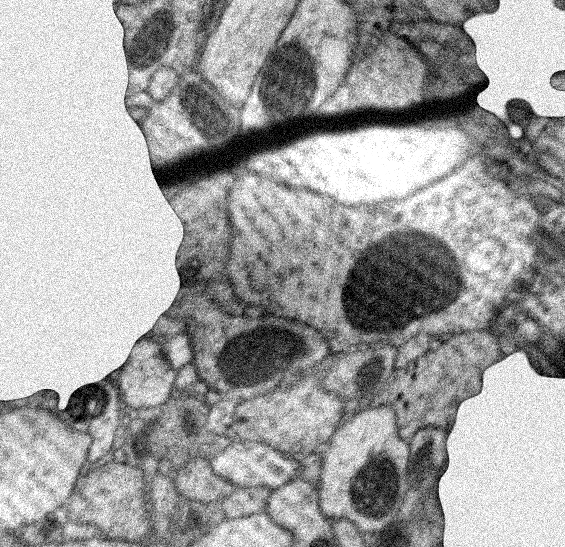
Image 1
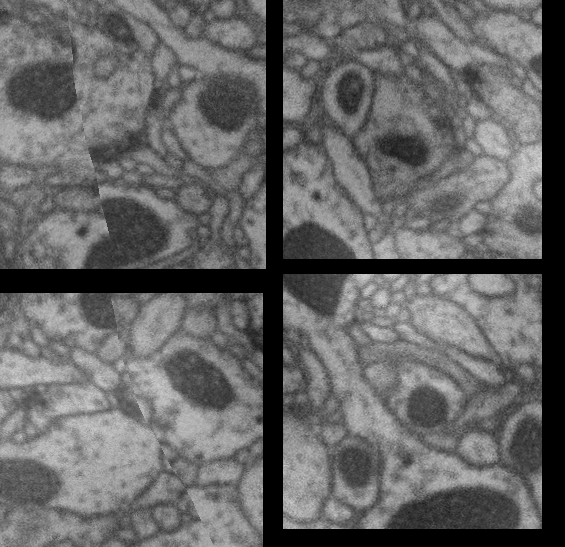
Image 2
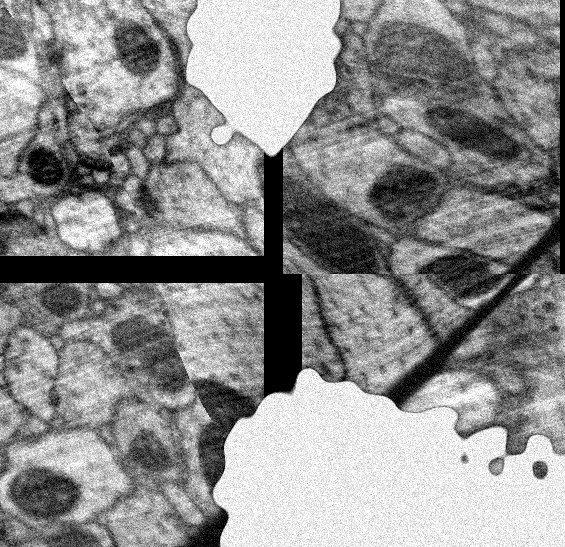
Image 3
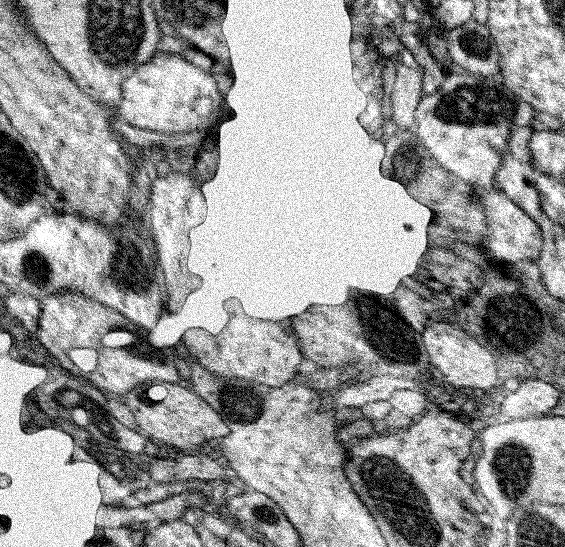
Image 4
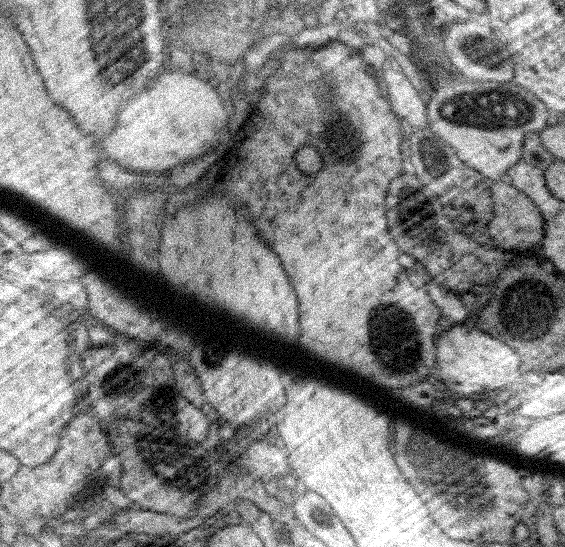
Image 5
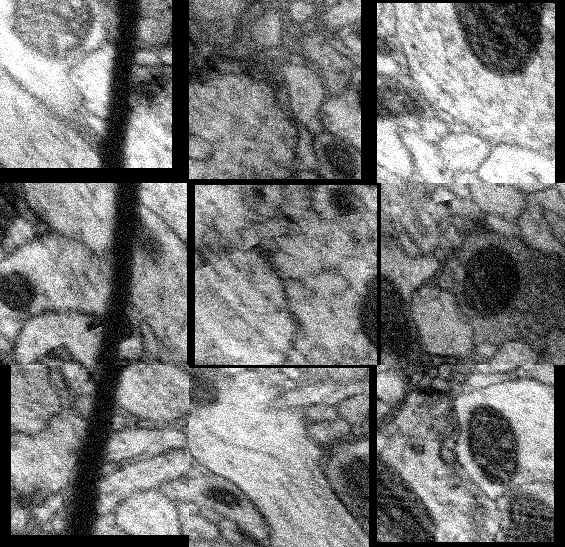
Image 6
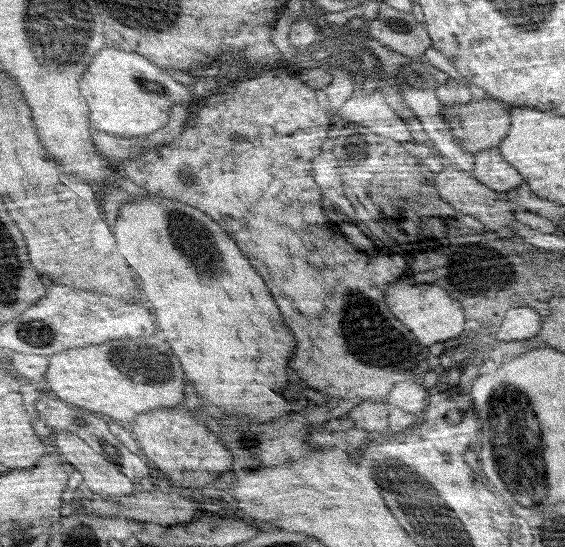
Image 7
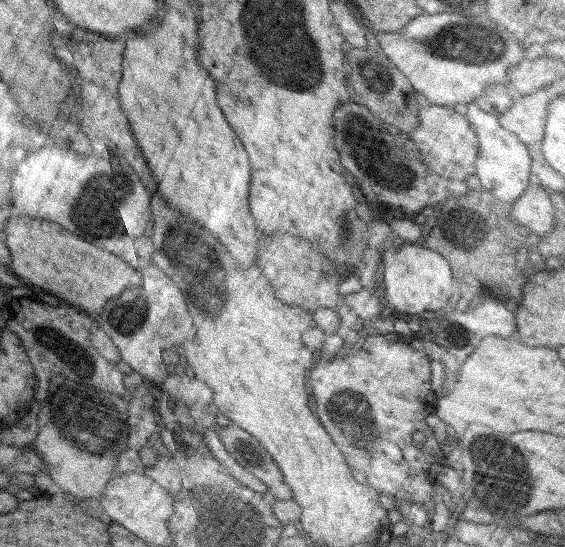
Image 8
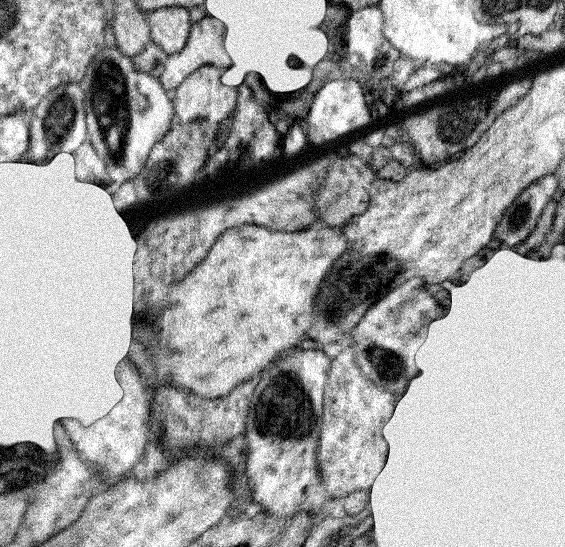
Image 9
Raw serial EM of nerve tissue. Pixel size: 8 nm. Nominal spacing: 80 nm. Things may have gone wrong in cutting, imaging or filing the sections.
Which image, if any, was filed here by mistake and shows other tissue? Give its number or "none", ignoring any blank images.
2

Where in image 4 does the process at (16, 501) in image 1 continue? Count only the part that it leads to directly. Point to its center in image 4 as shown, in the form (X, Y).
(545, 457)

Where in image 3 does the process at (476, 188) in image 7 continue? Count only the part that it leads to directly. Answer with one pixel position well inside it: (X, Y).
(88, 388)

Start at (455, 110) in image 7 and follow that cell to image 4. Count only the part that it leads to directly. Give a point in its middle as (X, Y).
(552, 153)

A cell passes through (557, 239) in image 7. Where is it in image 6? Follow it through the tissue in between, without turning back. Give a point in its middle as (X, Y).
(535, 232)

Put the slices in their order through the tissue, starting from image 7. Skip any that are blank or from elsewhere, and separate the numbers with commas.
7, 6, 4, 5, 9, 8, 3, 1

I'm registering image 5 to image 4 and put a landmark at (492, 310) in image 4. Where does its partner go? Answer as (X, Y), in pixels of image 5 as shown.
(509, 302)

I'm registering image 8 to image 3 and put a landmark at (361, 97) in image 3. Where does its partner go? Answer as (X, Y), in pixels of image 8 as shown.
(143, 394)

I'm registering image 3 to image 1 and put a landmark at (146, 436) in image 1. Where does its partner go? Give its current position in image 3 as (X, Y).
(26, 235)

